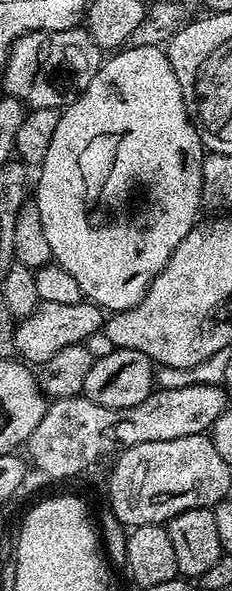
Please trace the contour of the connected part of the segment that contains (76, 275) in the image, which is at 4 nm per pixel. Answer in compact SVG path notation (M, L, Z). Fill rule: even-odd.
M161 46L146 47L124 47L119 51L113 52L112 57L103 62L100 70L90 79L90 83L84 89L80 90L80 96L77 97L73 105L67 106L61 112L58 119L58 127L54 130L54 139L50 139L50 147L46 150L46 159L44 164L39 166L38 173L40 178L34 181L34 204L42 215L42 227L46 227L46 239L50 239L50 251L52 260L70 273L71 278L78 283L83 296L91 301L93 305L100 306L105 311L112 313L121 313L127 309L133 309L146 295L150 283L166 267L170 255L186 235L196 226L198 218L202 212L201 201L203 199L203 163L206 156L206 150L194 123L188 120L186 103L182 99L182 87L174 75L174 67L170 67L170 59L167 52ZM128 189L144 189L144 198L140 201L140 210L136 217L120 217L117 221L112 221L107 225L104 222L104 208L111 201L120 201L127 195Z

